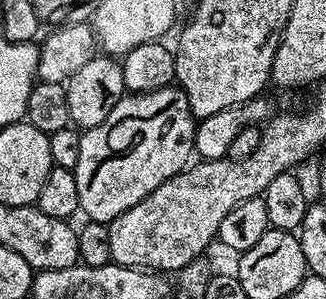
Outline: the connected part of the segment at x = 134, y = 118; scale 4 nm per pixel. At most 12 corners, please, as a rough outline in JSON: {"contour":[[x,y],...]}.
{"contour":[[176,85],[81,134],[80,213],[109,224],[190,165]]}

